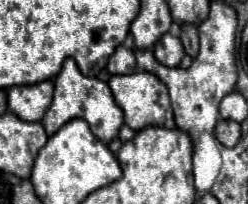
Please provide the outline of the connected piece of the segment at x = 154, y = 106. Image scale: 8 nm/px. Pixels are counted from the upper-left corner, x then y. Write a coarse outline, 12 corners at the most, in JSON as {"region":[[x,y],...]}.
{"region":[[139,70],[115,74],[109,86],[125,124],[165,124],[167,86]]}

